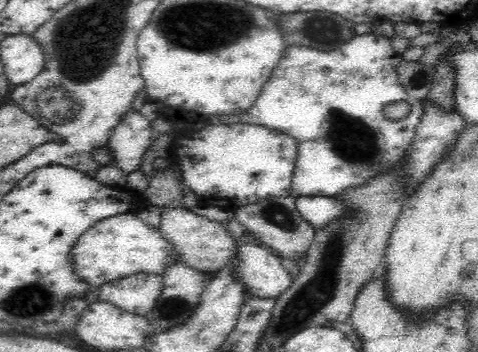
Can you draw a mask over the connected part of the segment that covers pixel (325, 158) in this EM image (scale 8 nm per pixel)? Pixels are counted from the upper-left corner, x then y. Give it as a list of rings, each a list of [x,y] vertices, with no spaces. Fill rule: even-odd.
[[[361,35],[343,43],[337,51],[317,51],[309,47],[289,47],[285,57],[273,69],[267,85],[263,85],[259,99],[243,115],[223,115],[221,123],[249,123],[263,125],[269,129],[283,131],[299,141],[297,157],[292,173],[293,196],[339,195],[349,187],[365,185],[373,175],[393,169],[406,155],[414,138],[417,124],[424,114],[421,100],[407,95],[398,82],[396,72],[402,54],[391,46],[391,40],[379,35]],[[394,101],[407,101],[411,111],[399,120],[389,120],[382,114],[382,108]]]

